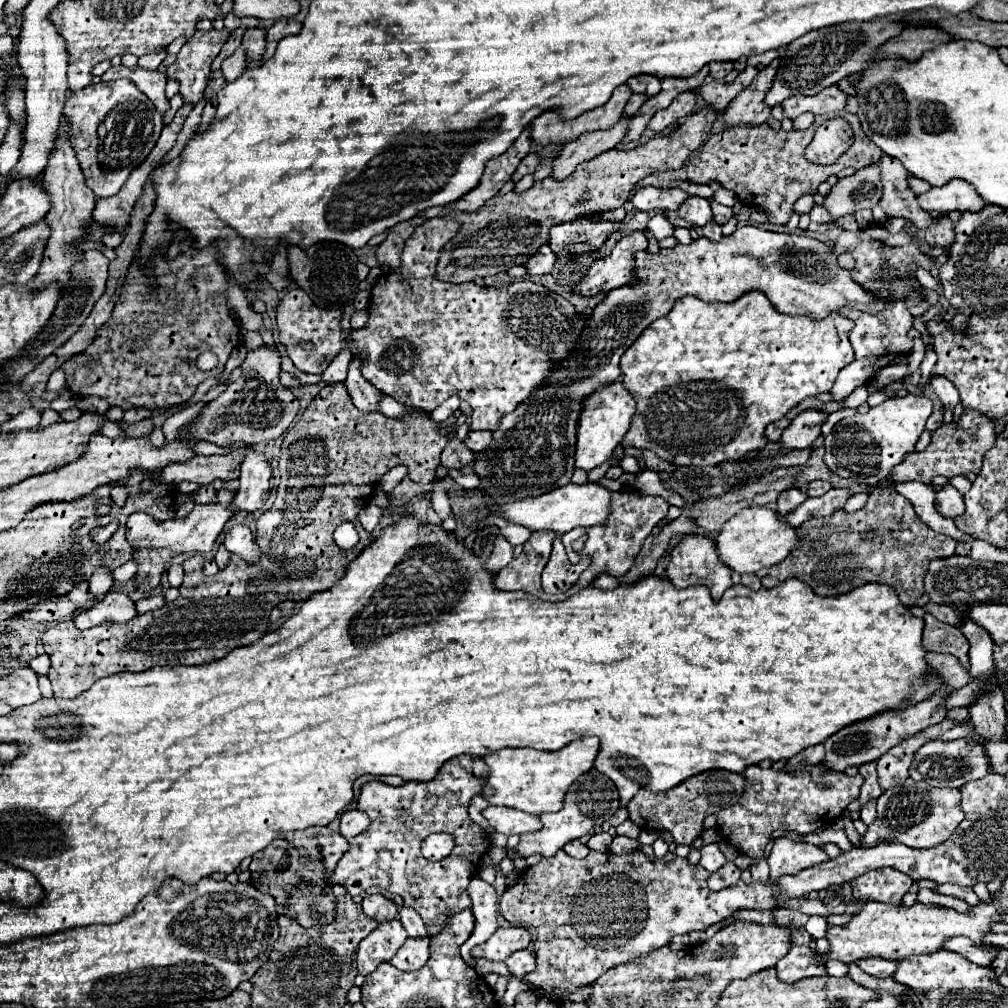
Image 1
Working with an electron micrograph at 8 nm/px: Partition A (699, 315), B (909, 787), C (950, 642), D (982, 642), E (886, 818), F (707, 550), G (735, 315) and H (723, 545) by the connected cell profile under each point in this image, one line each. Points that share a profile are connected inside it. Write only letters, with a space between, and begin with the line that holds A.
A G
B E
C
D
F
H

